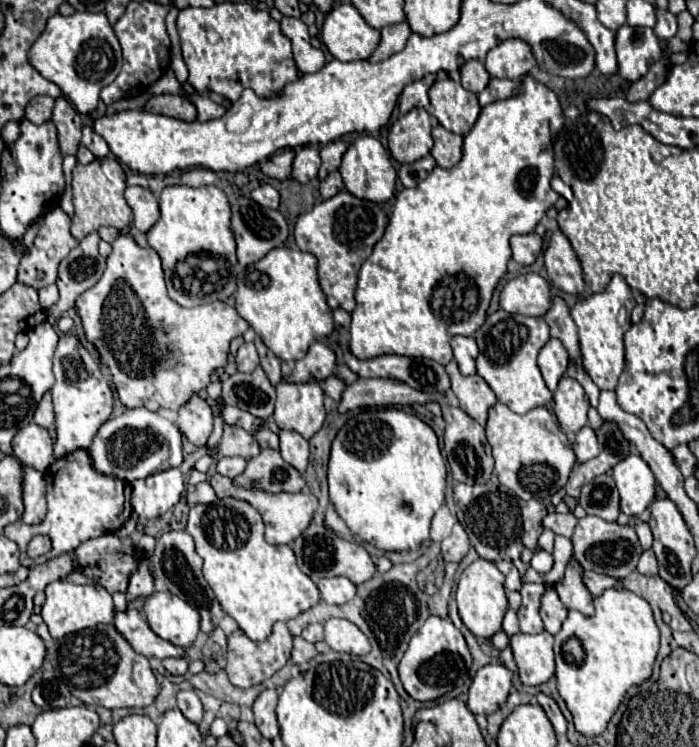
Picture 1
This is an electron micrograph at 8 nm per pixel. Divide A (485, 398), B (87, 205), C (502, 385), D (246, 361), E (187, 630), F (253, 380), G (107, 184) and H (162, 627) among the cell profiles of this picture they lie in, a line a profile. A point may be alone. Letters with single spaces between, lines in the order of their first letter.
A
B G
C
D
E H
F

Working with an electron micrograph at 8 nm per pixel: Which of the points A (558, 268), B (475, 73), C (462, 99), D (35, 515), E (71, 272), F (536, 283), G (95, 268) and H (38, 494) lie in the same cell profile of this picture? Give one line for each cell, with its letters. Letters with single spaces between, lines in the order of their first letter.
A
B
C
D H
E G
F

